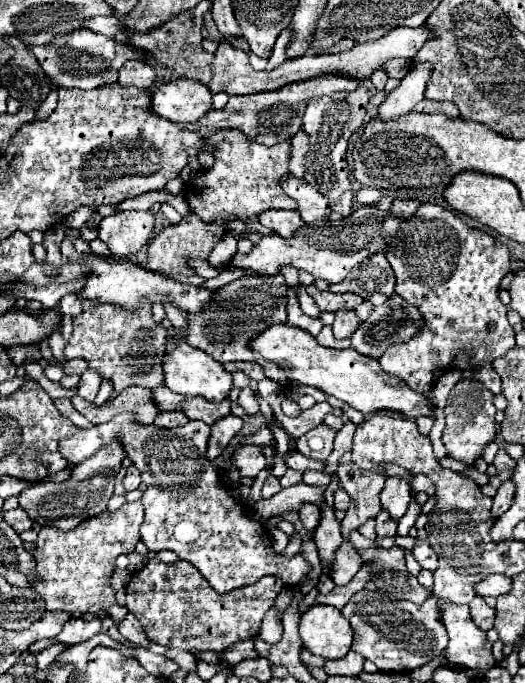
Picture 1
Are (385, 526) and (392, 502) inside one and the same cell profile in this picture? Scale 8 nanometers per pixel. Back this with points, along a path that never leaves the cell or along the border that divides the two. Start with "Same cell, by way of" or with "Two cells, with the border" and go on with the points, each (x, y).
Two cells, with the border (382, 509), (389, 512), (393, 520), (398, 521)

